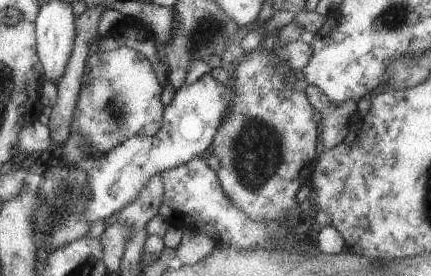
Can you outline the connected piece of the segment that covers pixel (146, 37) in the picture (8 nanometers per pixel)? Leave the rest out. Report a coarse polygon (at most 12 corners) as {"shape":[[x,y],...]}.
{"shape":[[131,16],[100,38],[98,50],[125,46],[141,52],[157,79],[169,84],[150,29]]}

